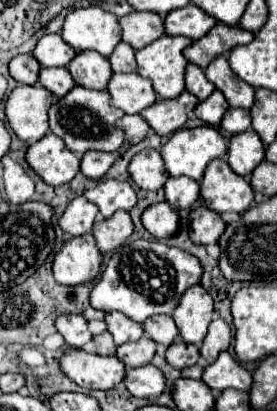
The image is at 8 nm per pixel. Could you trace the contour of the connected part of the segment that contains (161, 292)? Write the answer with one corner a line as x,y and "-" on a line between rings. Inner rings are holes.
135,239
119,247
111,255
107,269
103,271
103,275
99,277
91,291
91,305
105,313
119,311
129,319
143,323
147,317
155,313
171,315
181,295
189,287
197,285
201,281
201,275
203,267
195,255
185,253
177,247
169,247
167,243
161,241

